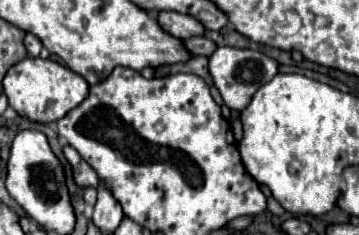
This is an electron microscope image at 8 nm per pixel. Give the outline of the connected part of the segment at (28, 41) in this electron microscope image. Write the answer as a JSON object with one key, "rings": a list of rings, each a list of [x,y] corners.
{"rings":[[[26,33],[24,45],[26,45],[26,49],[28,49],[28,55],[32,55],[32,57],[38,57],[40,51],[42,51],[42,43],[40,43],[40,39],[34,37],[32,33]]]}

